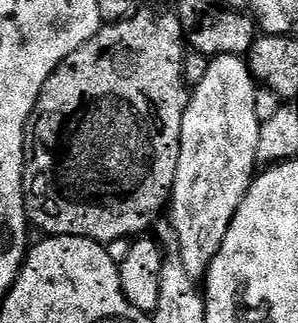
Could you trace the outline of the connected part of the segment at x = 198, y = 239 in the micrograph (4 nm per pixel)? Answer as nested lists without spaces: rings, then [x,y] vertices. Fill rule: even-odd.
[[[216,55],[210,60],[207,72],[199,79],[199,84],[194,84],[190,92],[187,108],[185,109],[185,121],[181,125],[181,149],[179,150],[179,160],[177,161],[177,177],[171,190],[171,202],[169,204],[169,216],[175,222],[175,231],[179,234],[179,247],[184,265],[189,269],[189,273],[196,281],[202,280],[211,267],[211,262],[221,249],[221,241],[225,241],[225,233],[229,233],[229,225],[241,205],[241,201],[247,195],[247,190],[251,188],[251,181],[257,174],[257,139],[259,137],[259,119],[257,117],[256,106],[254,104],[257,84],[255,78],[251,76],[251,68],[247,65],[246,58],[237,55]]]

